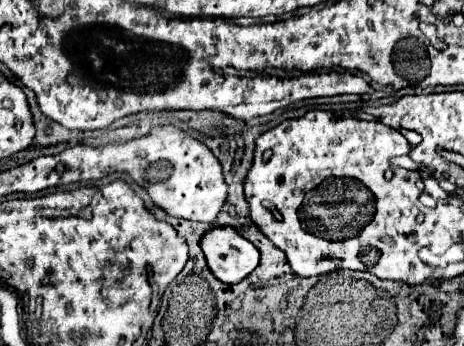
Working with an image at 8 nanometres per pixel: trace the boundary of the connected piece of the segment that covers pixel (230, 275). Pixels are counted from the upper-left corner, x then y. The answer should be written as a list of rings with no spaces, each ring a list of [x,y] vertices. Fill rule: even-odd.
[[[218,226],[202,236],[200,248],[210,272],[226,284],[238,284],[260,262],[258,248],[242,238],[232,226]]]

